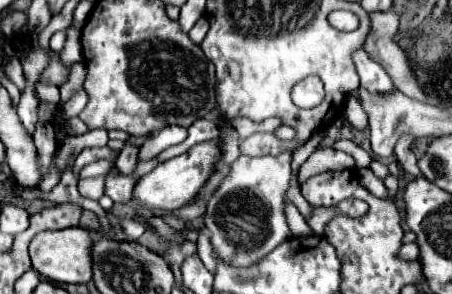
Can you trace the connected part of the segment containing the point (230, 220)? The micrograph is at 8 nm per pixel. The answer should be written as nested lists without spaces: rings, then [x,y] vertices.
[[[281,152],[279,156],[265,158],[237,158],[229,176],[207,202],[205,226],[211,230],[215,256],[231,266],[251,266],[275,250],[283,240],[291,238],[291,230],[283,214],[289,178],[291,152]]]

